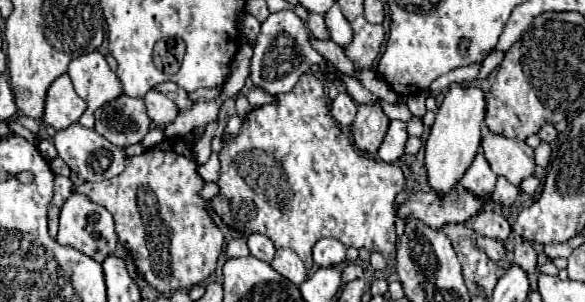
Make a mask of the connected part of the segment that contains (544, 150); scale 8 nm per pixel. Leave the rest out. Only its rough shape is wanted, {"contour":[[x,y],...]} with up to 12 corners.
{"contour":[[545,141],[535,149],[539,167],[547,167],[551,147]]}

